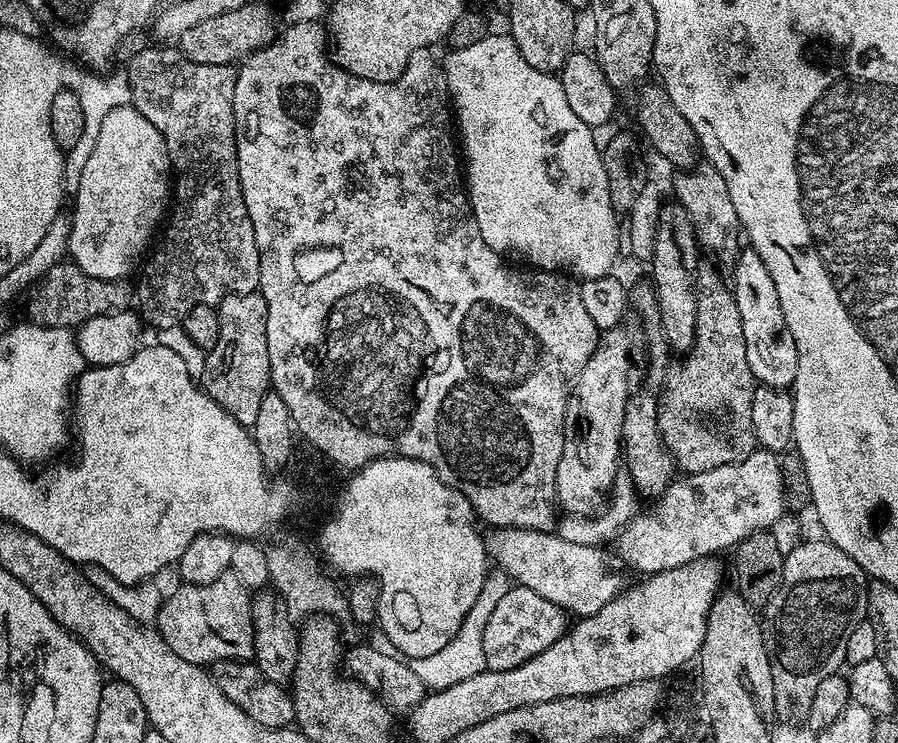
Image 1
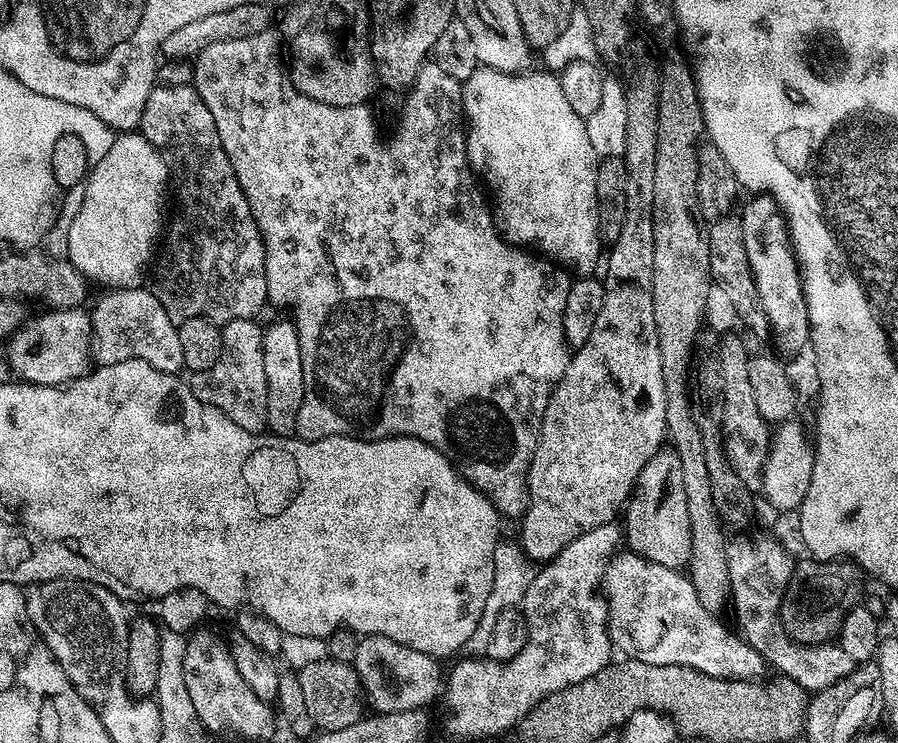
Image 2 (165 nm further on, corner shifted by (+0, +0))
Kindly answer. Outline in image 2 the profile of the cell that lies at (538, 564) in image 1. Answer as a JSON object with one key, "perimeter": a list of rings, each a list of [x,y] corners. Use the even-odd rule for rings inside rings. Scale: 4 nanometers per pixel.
{"perimeter":[[[627,550],[617,551],[604,567],[602,595],[608,605],[608,634],[613,645],[625,653],[625,657],[651,666],[686,666],[723,680],[755,680],[768,664],[763,655],[724,625],[715,620],[713,613],[698,598],[691,579],[683,571],[658,566],[646,558]]]}

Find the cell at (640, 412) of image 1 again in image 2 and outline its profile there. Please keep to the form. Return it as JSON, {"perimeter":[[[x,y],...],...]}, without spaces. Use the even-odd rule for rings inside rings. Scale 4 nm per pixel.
{"perimeter":[[[657,454],[644,465],[634,481],[634,491],[622,514],[622,536],[627,551],[658,566],[683,569],[692,557],[692,531],[682,470],[677,457]]]}

